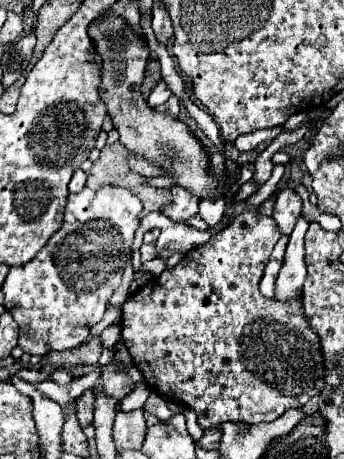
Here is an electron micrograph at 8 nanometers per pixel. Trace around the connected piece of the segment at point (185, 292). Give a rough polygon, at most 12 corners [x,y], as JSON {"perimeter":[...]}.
{"perimeter":[[235,216],[123,304],[147,386],[223,422],[323,390],[281,232]]}

